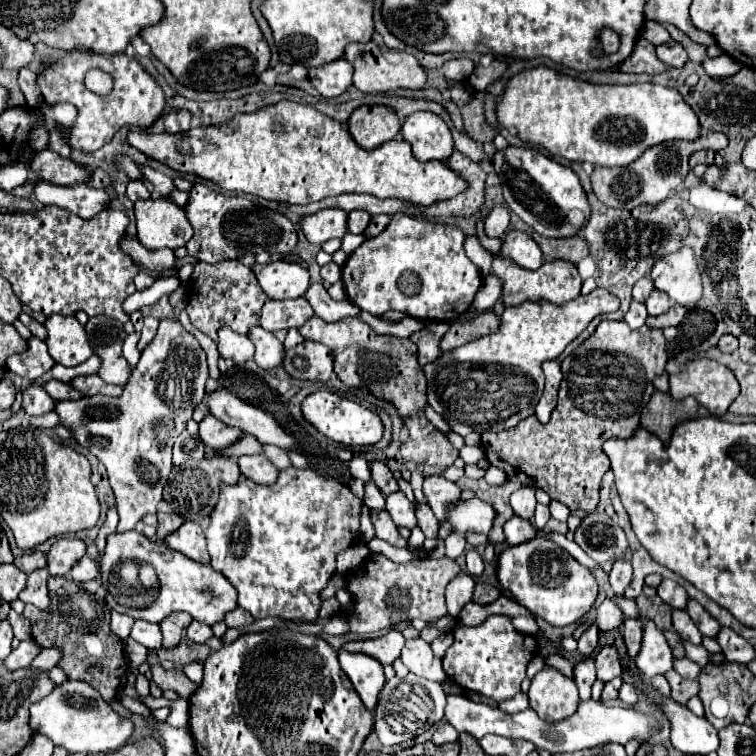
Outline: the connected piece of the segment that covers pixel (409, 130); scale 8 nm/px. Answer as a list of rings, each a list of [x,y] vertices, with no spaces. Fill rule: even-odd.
[[[424,110],[406,116],[400,134],[412,146],[412,154],[422,162],[448,160],[454,152],[450,128],[434,112]]]

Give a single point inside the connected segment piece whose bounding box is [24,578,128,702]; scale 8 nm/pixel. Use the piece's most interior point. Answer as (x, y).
(73, 616)

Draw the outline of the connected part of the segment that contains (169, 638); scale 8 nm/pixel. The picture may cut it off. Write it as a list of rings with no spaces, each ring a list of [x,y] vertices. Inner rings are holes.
[[[178,612],[178,614],[170,614],[166,620],[160,622],[160,630],[162,630],[162,646],[164,648],[174,648],[184,636],[186,636],[186,628],[192,622],[190,614],[186,612]]]

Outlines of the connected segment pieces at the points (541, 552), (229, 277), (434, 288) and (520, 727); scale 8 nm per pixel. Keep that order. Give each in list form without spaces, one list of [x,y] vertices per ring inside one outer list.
[[[542,536],[500,552],[496,578],[518,604],[522,604],[532,614],[544,618],[548,624],[560,628],[580,622],[582,616],[592,608],[598,594],[598,584],[592,572],[578,564],[570,554],[566,554],[566,550]]]
[[[224,260],[218,264],[196,262],[186,292],[186,312],[190,316],[190,322],[212,340],[216,340],[216,332],[222,326],[230,326],[234,332],[246,334],[250,326],[258,324],[260,308],[266,302],[266,294],[258,286],[254,272],[246,268],[240,260]]]
[[[396,212],[382,234],[366,238],[360,248],[348,256],[346,264],[342,266],[342,284],[346,288],[348,300],[370,314],[382,316],[388,310],[402,310],[418,320],[452,322],[466,314],[472,306],[472,300],[478,288],[482,286],[482,276],[464,254],[464,234],[458,228],[448,228],[436,222],[424,222]]]
[[[448,694],[448,704],[446,704],[446,720],[458,730],[458,732],[468,732],[474,738],[482,738],[486,734],[498,734],[504,738],[520,738],[520,740],[528,740],[532,742],[536,748],[540,750],[548,750],[550,754],[558,754],[558,752],[576,752],[576,750],[586,750],[592,746],[600,746],[604,742],[618,742],[618,744],[626,744],[632,738],[648,740],[650,732],[656,726],[656,720],[644,714],[638,714],[634,708],[608,708],[596,700],[586,700],[580,702],[578,710],[568,716],[566,720],[558,720],[558,722],[546,722],[542,718],[538,718],[538,714],[534,710],[524,710],[524,712],[516,712],[516,714],[506,714],[502,710],[490,708],[488,704],[482,702],[472,702],[464,696],[456,696],[456,694]]]

